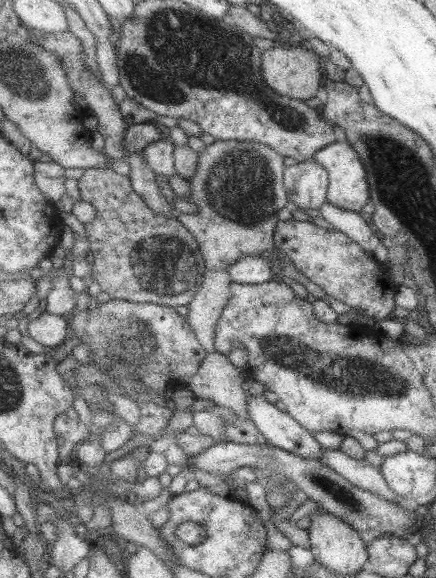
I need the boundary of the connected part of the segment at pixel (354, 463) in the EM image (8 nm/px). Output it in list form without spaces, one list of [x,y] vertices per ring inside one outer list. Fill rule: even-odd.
[[[323,447],[318,460],[347,479],[352,485],[397,503],[398,496],[387,486],[380,470],[366,460],[351,458],[339,448],[328,449]]]

